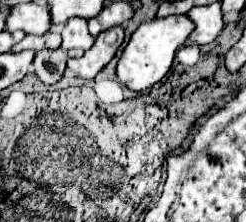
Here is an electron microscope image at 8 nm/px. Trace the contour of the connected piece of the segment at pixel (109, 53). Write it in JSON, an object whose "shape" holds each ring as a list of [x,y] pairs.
{"shape":[[[113,27],[97,35],[93,47],[79,59],[69,59],[67,69],[81,79],[93,79],[115,55],[123,43],[123,27]]]}

